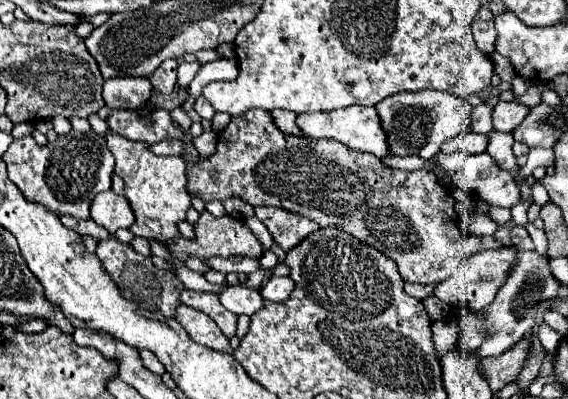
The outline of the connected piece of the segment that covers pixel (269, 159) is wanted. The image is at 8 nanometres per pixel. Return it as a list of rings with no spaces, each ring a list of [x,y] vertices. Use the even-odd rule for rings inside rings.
[[[108,106],[100,108],[98,116],[110,124],[110,130],[126,136],[128,140],[140,140],[146,144],[162,142],[162,140],[180,140],[182,154],[180,158],[186,160],[188,156],[196,162],[186,168],[186,190],[188,194],[210,202],[238,196],[250,206],[276,206],[290,210],[294,214],[300,214],[304,218],[314,220],[320,228],[336,226],[342,232],[352,234],[360,242],[374,246],[384,256],[392,258],[398,266],[398,272],[404,282],[418,282],[418,284],[432,284],[442,282],[444,272],[450,270],[450,264],[458,260],[464,260],[470,252],[482,252],[486,248],[496,248],[500,242],[494,236],[464,236],[458,228],[458,216],[454,214],[454,198],[452,194],[442,188],[442,184],[432,176],[428,170],[394,170],[390,166],[384,166],[376,156],[350,150],[342,146],[340,142],[332,140],[304,140],[298,136],[284,134],[276,128],[270,112],[262,108],[252,108],[242,116],[232,118],[232,122],[226,126],[224,132],[218,136],[216,152],[210,158],[198,156],[193,144],[193,138],[184,134],[180,126],[172,122],[172,116],[168,110],[156,110],[156,124],[152,128],[146,128],[144,120],[136,116],[130,110],[112,110]]]

